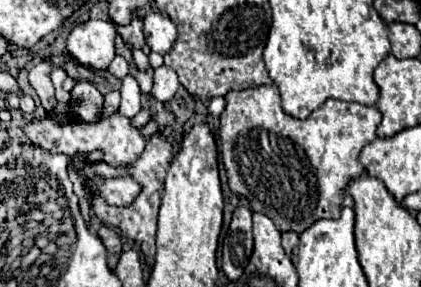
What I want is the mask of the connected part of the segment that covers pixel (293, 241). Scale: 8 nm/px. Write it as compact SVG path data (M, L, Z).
M283 232L283 248L285 248L285 254L289 258L297 250L297 246L299 246L299 236L295 232Z

